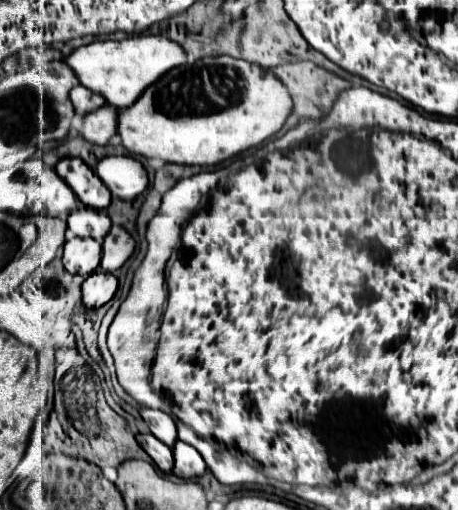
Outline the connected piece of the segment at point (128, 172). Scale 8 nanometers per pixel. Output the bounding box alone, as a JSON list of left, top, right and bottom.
[96,157,148,201]

